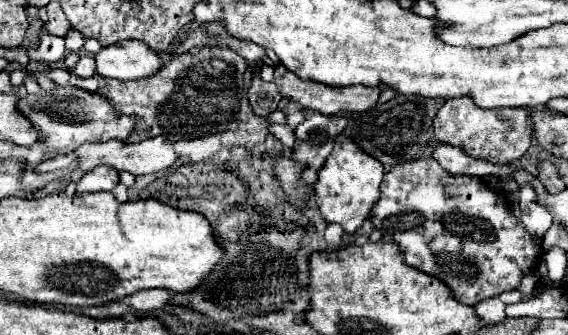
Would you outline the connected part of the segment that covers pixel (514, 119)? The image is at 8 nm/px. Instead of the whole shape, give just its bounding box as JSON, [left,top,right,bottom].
[434,97,532,165]

